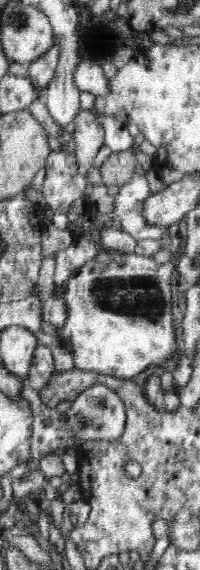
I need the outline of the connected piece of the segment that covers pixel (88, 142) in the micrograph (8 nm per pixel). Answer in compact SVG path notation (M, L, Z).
M91 106L90 109L79 109L71 125L78 173L82 177L94 165L95 156L104 143L104 127L98 120L99 110Z

